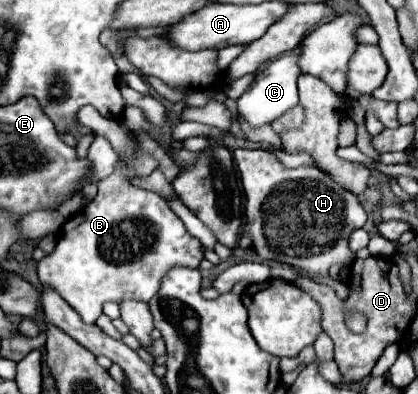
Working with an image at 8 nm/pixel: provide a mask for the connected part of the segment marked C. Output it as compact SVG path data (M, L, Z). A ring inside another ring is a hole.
M283 54L283 56L267 62L265 68L255 76L253 84L237 100L239 116L245 118L253 126L261 126L261 124L273 122L275 118L283 116L287 110L291 110L299 102L299 96L297 96L297 78L299 76L301 76L299 54Z

